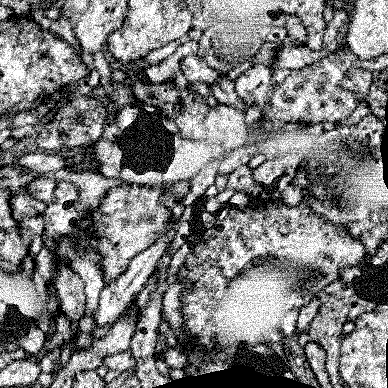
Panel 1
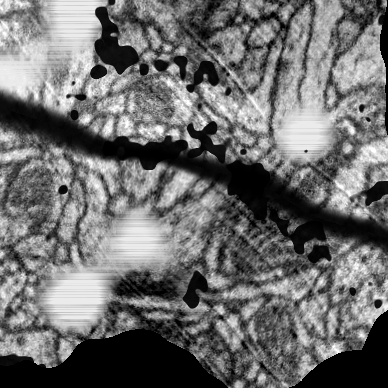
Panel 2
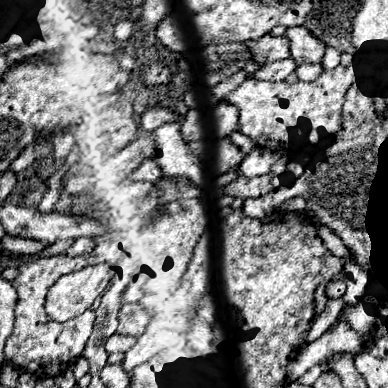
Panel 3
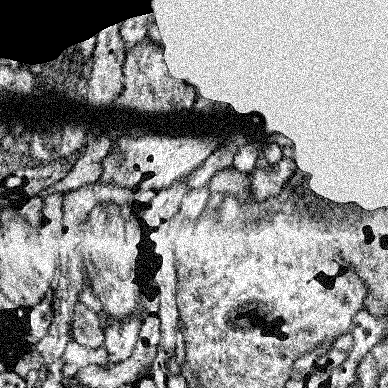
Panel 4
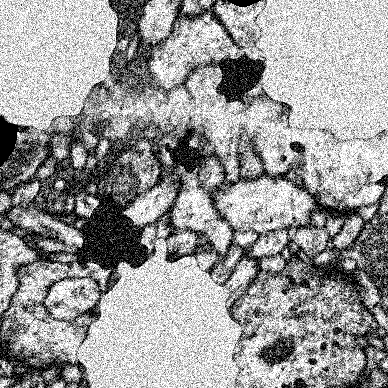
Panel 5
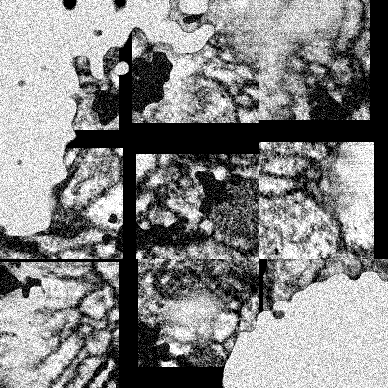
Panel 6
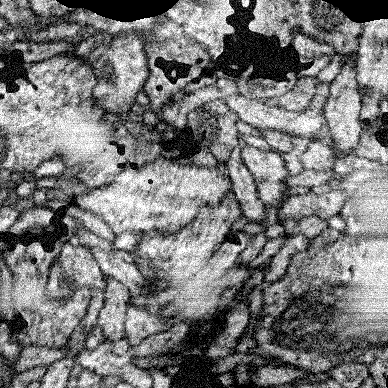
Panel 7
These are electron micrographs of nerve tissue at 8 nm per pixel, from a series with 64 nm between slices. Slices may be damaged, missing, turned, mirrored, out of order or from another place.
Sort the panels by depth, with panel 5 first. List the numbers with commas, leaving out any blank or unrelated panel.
5, 3, 4, 1, 6, 7, 2

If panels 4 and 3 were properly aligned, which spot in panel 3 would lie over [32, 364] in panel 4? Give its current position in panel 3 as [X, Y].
[77, 369]

